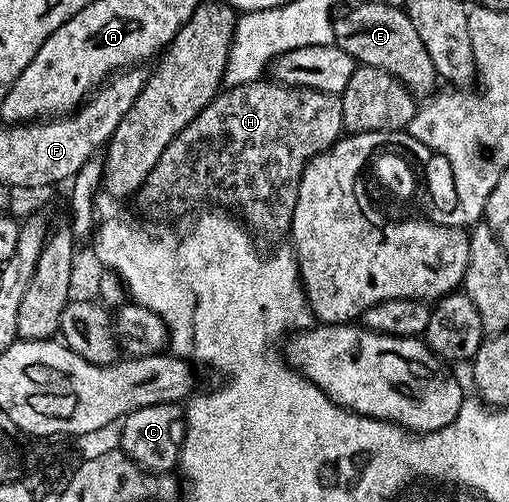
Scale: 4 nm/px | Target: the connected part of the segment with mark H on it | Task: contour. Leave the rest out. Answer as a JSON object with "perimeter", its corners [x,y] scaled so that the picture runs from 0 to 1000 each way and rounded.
{"perimeter":[[[528,155],[460,167],[428,181],[418,201],[312,307],[305,339],[289,347],[273,398],[308,414],[363,422],[385,406],[432,410],[456,418],[485,448],[499,472],[552,478],[570,468],[580,410],[587,402],[587,363],[611,315],[640,303],[674,269],[674,211],[658,183],[629,183],[609,175],[566,175]]]}

